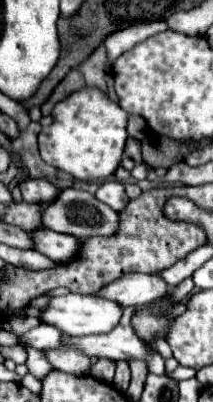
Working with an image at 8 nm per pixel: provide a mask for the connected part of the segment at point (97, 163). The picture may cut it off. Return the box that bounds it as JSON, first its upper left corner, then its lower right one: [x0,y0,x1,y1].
[39,87,127,181]

